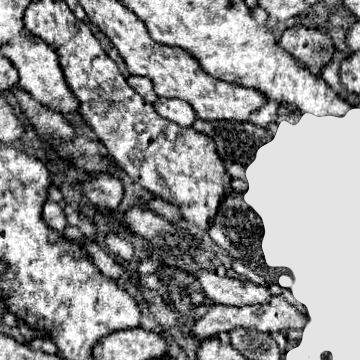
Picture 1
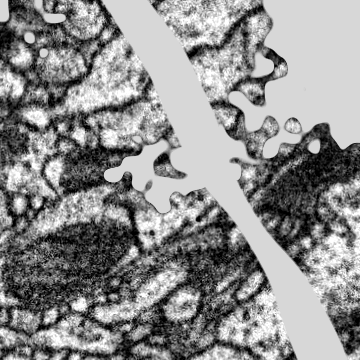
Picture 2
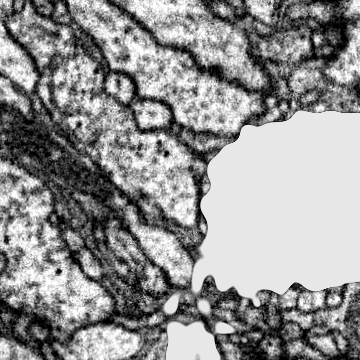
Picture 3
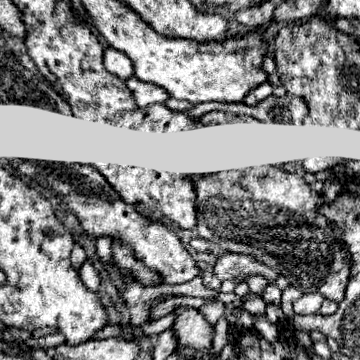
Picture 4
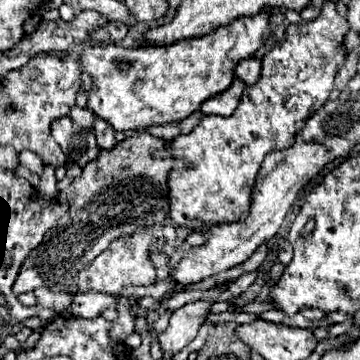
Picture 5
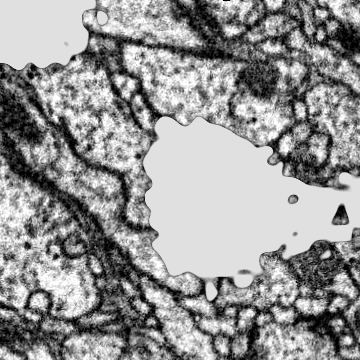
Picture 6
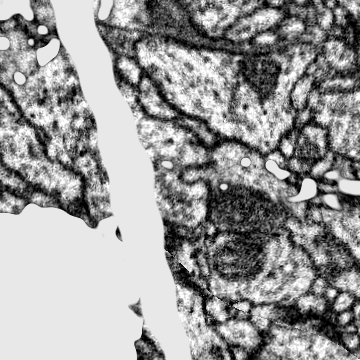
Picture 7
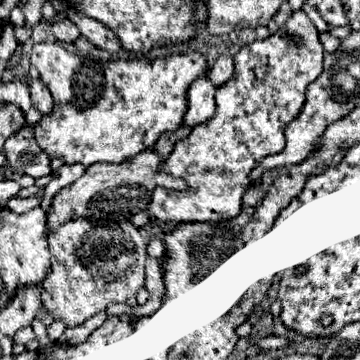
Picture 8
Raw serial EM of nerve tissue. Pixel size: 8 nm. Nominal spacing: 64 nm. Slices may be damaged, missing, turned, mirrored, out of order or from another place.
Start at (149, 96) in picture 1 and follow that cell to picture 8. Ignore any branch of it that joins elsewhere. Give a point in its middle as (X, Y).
(222, 70)

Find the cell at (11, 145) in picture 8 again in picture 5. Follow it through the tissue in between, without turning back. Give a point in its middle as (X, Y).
(80, 147)

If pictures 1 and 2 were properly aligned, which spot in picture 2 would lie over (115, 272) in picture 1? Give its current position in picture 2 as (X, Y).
(232, 297)

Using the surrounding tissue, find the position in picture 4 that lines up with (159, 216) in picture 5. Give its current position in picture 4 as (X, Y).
(199, 228)

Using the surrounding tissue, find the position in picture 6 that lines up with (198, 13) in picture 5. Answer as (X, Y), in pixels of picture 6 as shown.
(186, 32)

